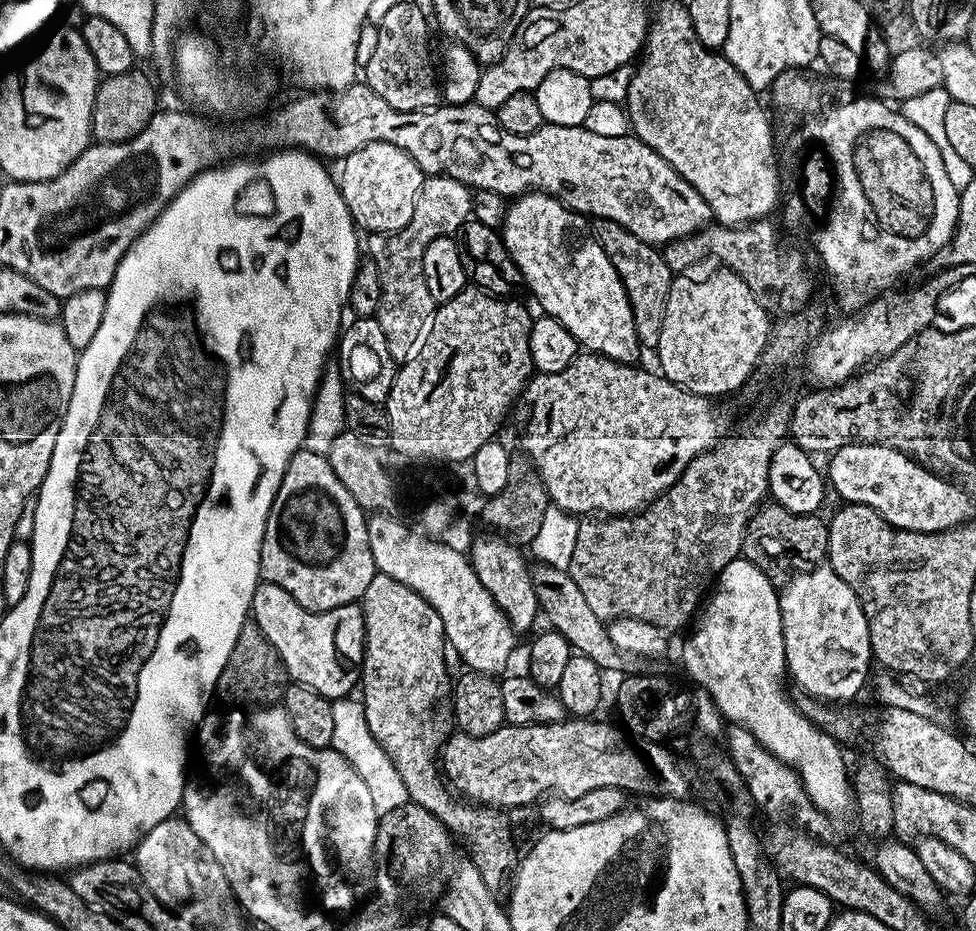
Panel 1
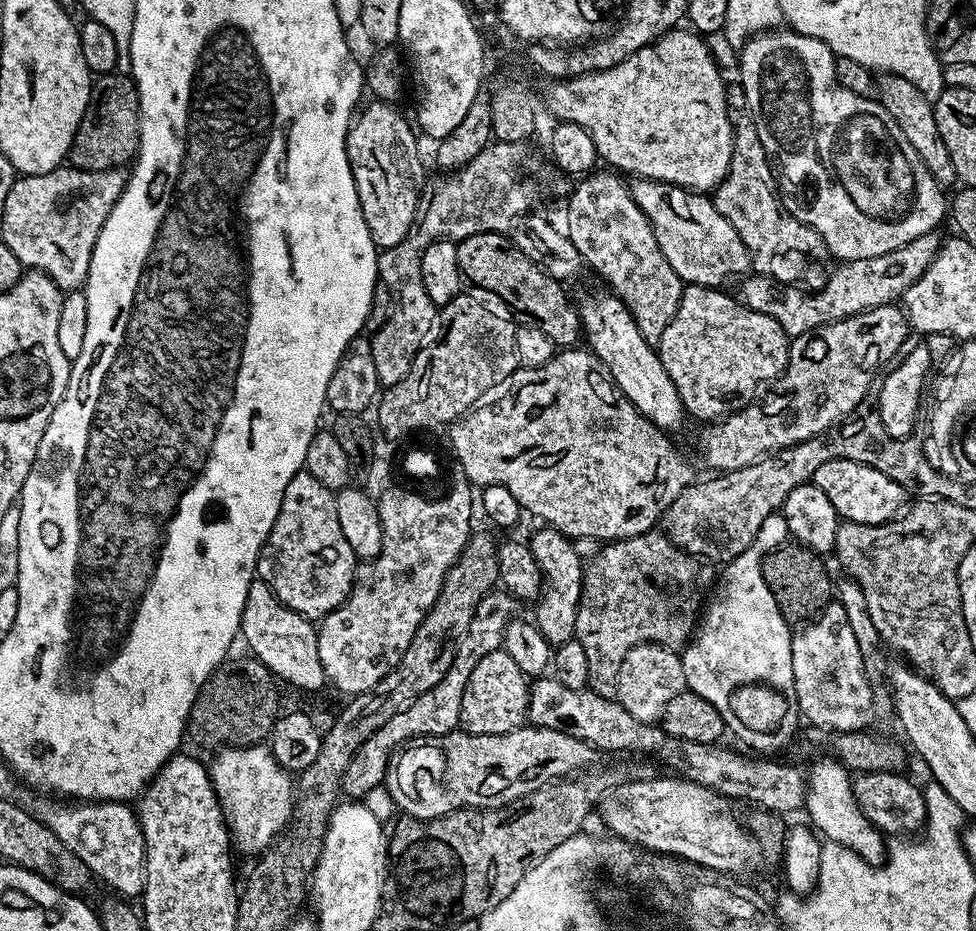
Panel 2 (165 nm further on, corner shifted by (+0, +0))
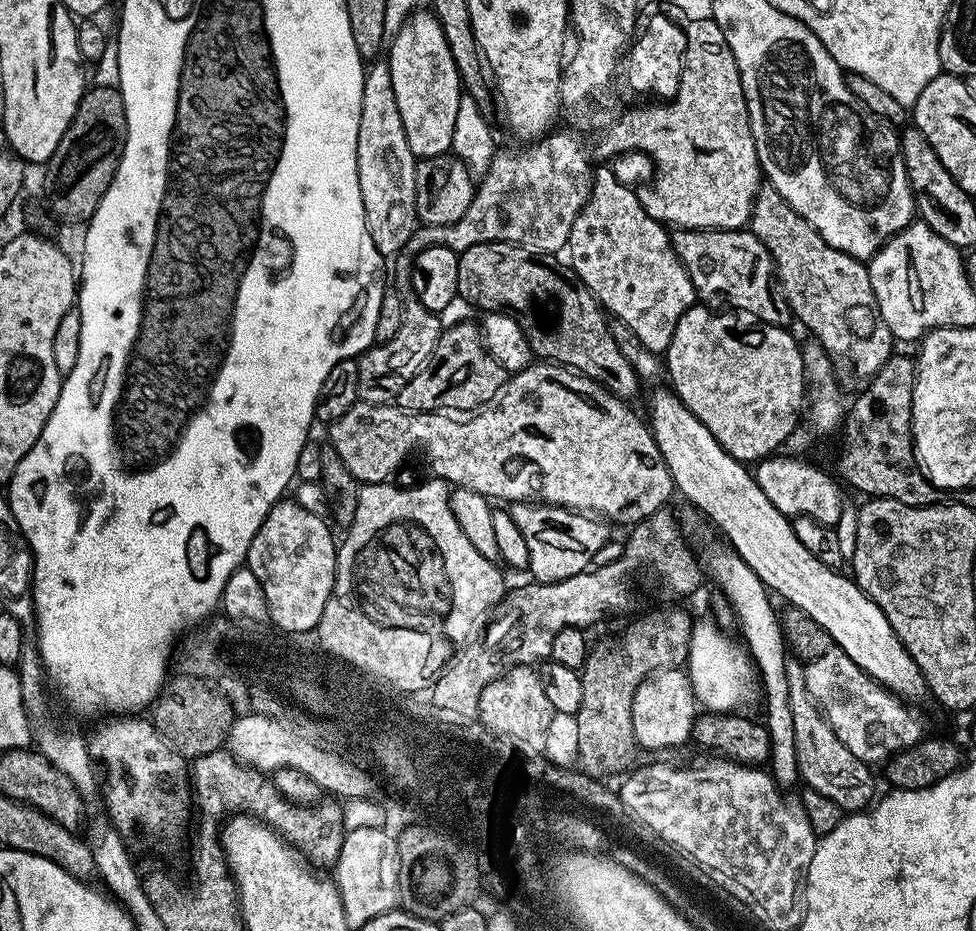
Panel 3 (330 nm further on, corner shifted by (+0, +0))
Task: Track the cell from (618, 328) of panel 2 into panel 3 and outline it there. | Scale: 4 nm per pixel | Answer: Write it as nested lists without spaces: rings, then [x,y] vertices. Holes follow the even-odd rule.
[[[666,388],[658,389],[648,400],[648,416],[652,436],[670,470],[675,491],[679,495],[681,492],[691,507],[715,525],[719,535],[739,554],[742,562],[746,562],[746,566],[750,566],[750,570],[758,574],[765,588],[775,595],[777,592],[785,600],[785,605],[810,614],[810,618],[814,618],[814,622],[818,622],[818,626],[822,626],[822,630],[830,634],[835,647],[845,652],[859,668],[873,676],[889,692],[896,693],[908,702],[912,702],[915,696],[928,692],[928,683],[924,680],[922,670],[918,670],[918,662],[914,662],[906,646],[902,646],[886,614],[882,614],[882,610],[859,588],[851,575],[843,576],[843,571],[826,566],[818,558],[814,558],[814,554],[810,554],[810,550],[806,550],[802,542],[798,542],[798,534],[794,534],[792,529],[792,520],[782,515],[778,506],[774,506],[774,502],[770,502],[770,498],[762,494],[762,486],[758,486],[755,475],[749,469],[747,472],[744,469],[747,467],[735,460],[718,443],[714,434],[710,434],[710,430],[706,430],[706,426],[702,426],[702,422],[694,418],[694,414],[677,398],[675,392]]]

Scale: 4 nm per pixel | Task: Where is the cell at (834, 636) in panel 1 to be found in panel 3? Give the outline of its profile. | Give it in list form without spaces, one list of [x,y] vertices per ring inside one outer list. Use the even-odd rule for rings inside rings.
[[[834,646],[826,654],[822,654],[822,658],[807,661],[804,677],[810,694],[816,699],[816,705],[824,713],[824,717],[828,719],[828,724],[838,734],[846,750],[850,750],[850,754],[854,754],[854,758],[858,758],[862,763],[869,766],[877,766],[876,764],[880,763],[883,765],[897,752],[906,750],[925,739],[924,724],[908,709],[911,707],[896,693],[884,688],[873,676],[866,674],[839,648]]]

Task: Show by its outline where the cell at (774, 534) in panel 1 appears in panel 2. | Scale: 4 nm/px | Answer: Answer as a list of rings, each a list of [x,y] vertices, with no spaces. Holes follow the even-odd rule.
[[[788,542],[785,548],[763,557],[766,586],[770,586],[770,594],[774,594],[774,602],[778,602],[778,610],[789,622],[807,622],[820,615],[820,611],[830,603],[834,596],[834,580],[828,577],[824,564],[817,553],[795,542]]]

